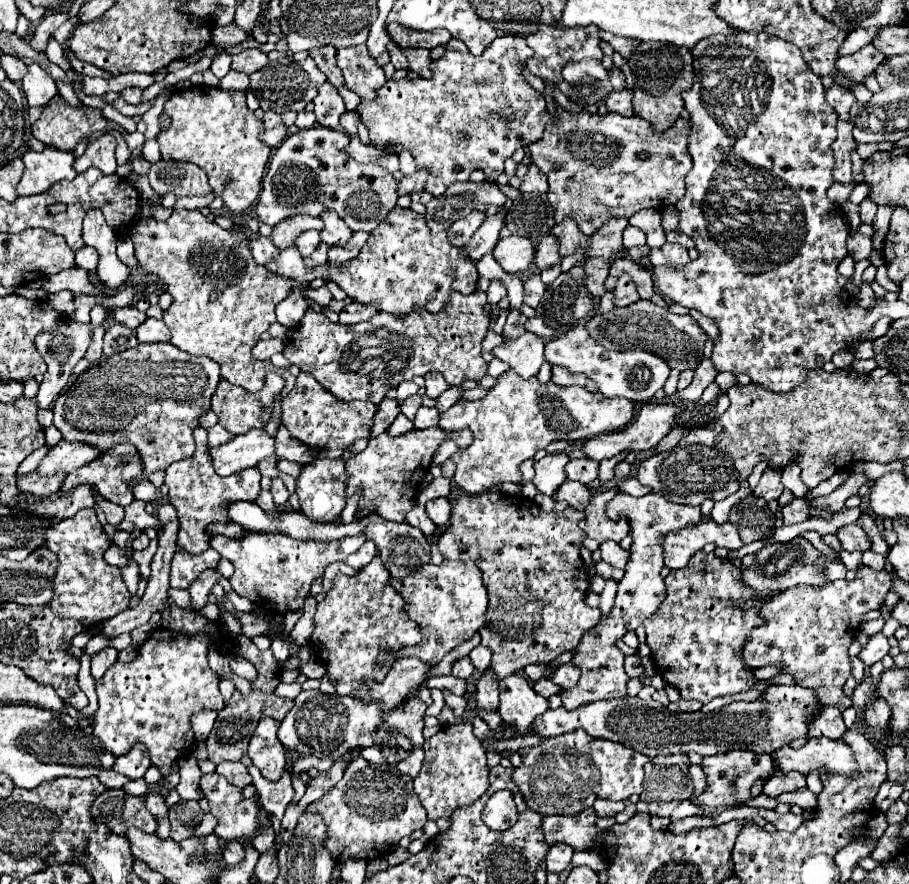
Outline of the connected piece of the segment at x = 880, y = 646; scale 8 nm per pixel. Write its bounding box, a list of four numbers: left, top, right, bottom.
[858,632,890,668]

